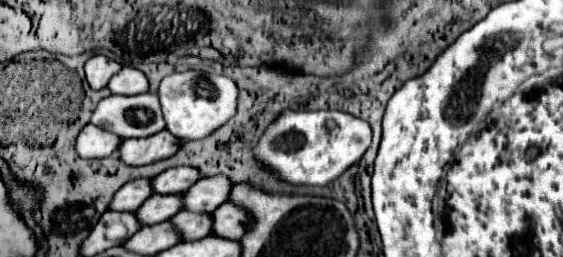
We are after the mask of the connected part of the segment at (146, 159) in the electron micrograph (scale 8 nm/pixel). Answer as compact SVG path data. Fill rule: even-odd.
M169 131L155 133L145 139L123 139L119 145L119 159L125 165L149 165L177 153L181 141Z

